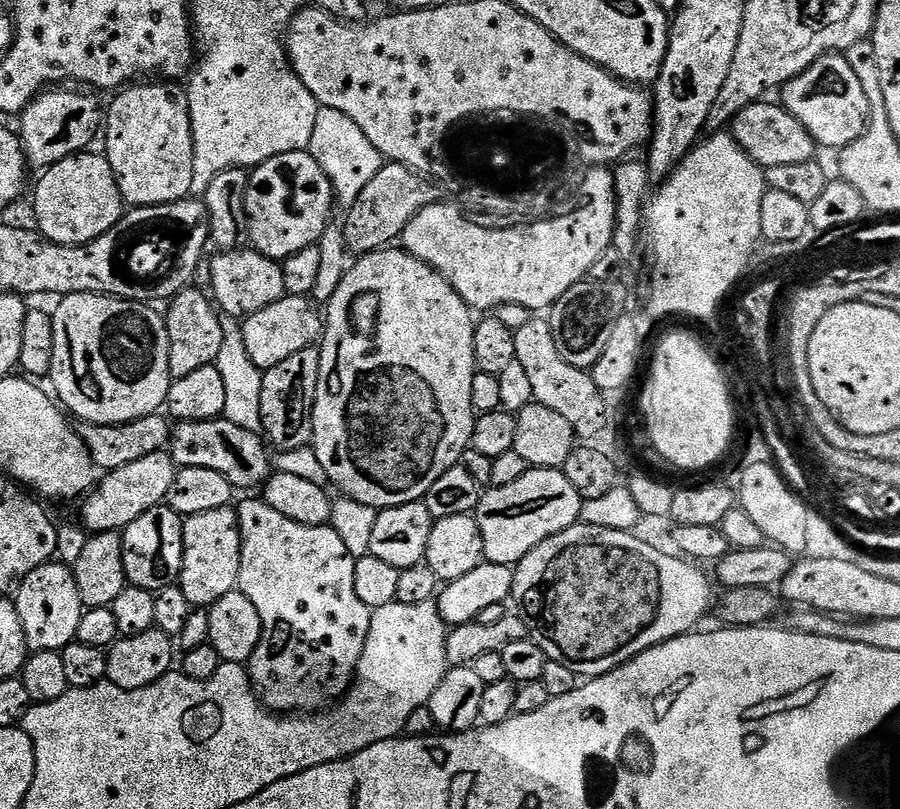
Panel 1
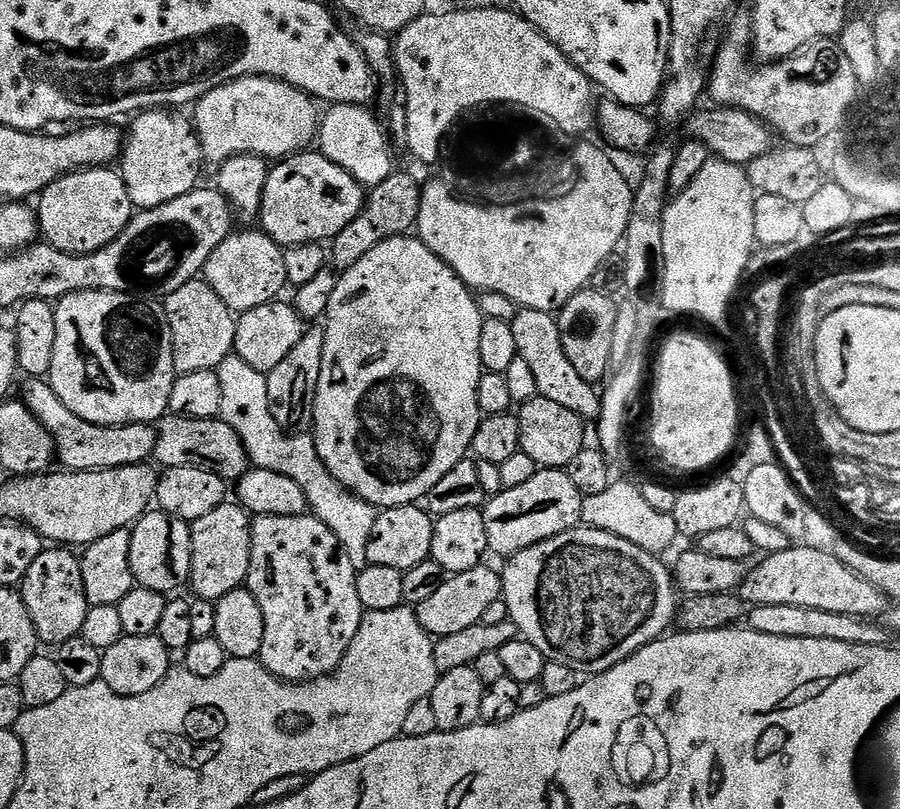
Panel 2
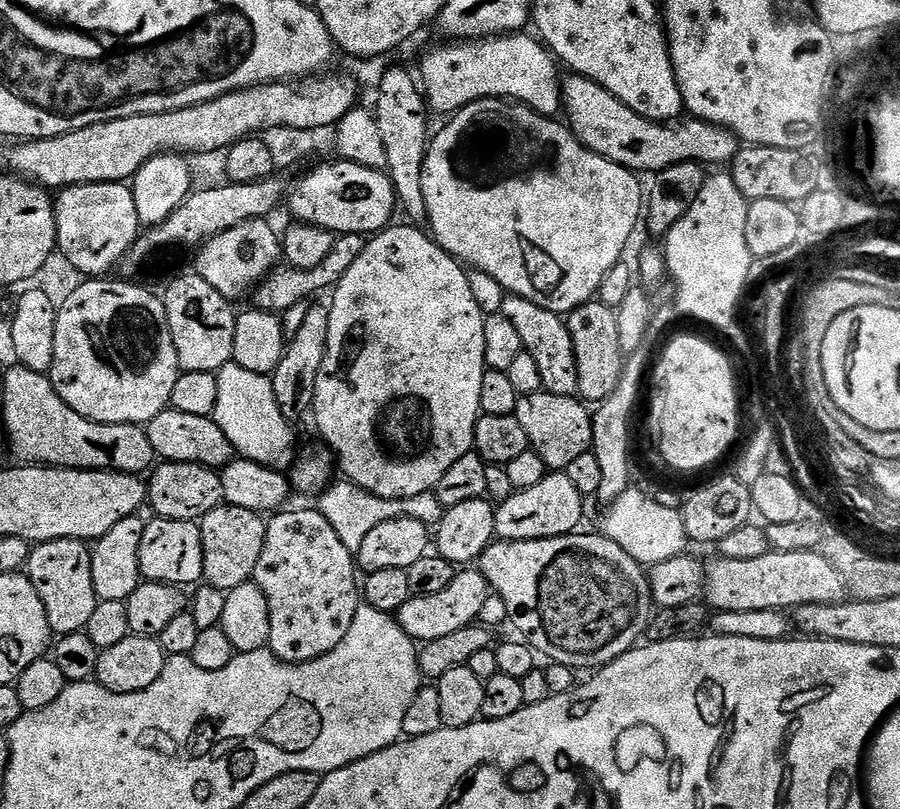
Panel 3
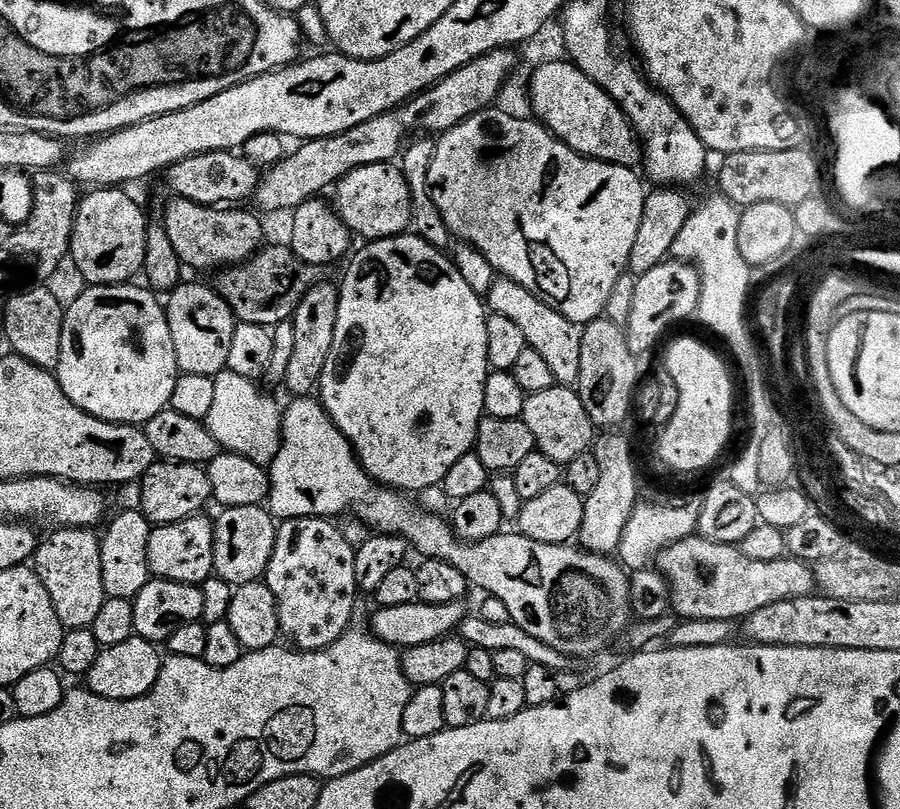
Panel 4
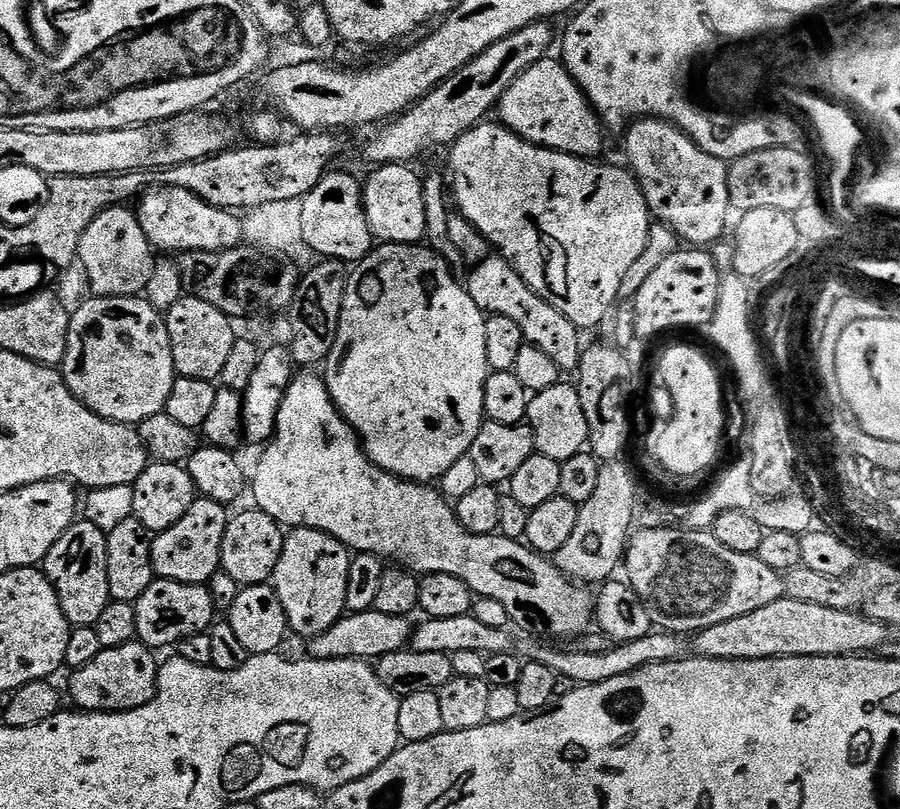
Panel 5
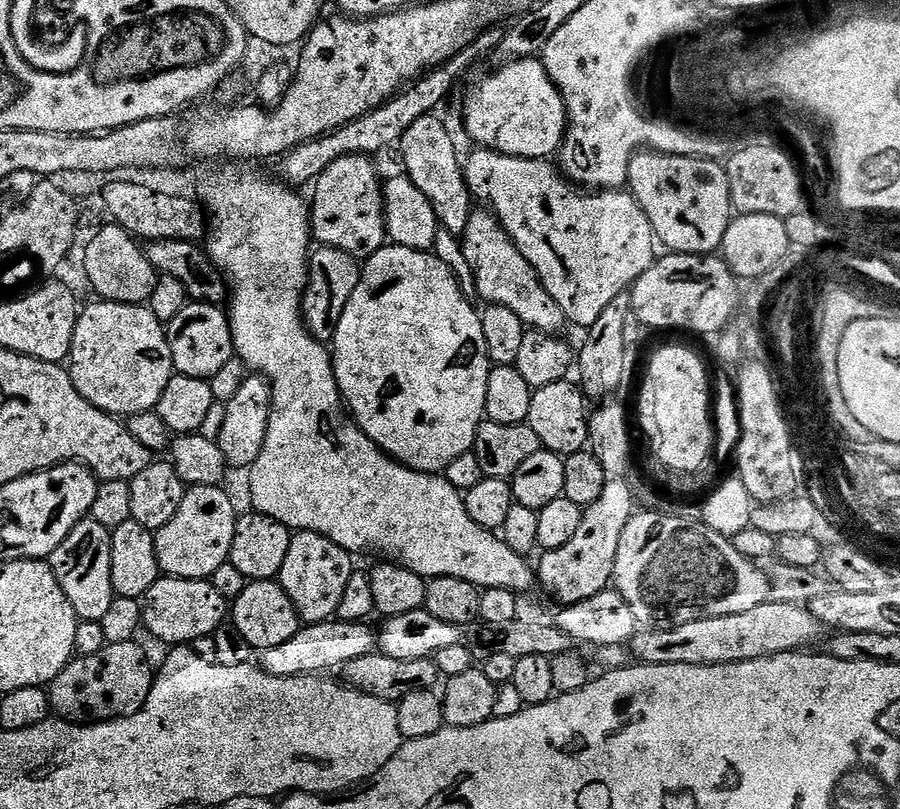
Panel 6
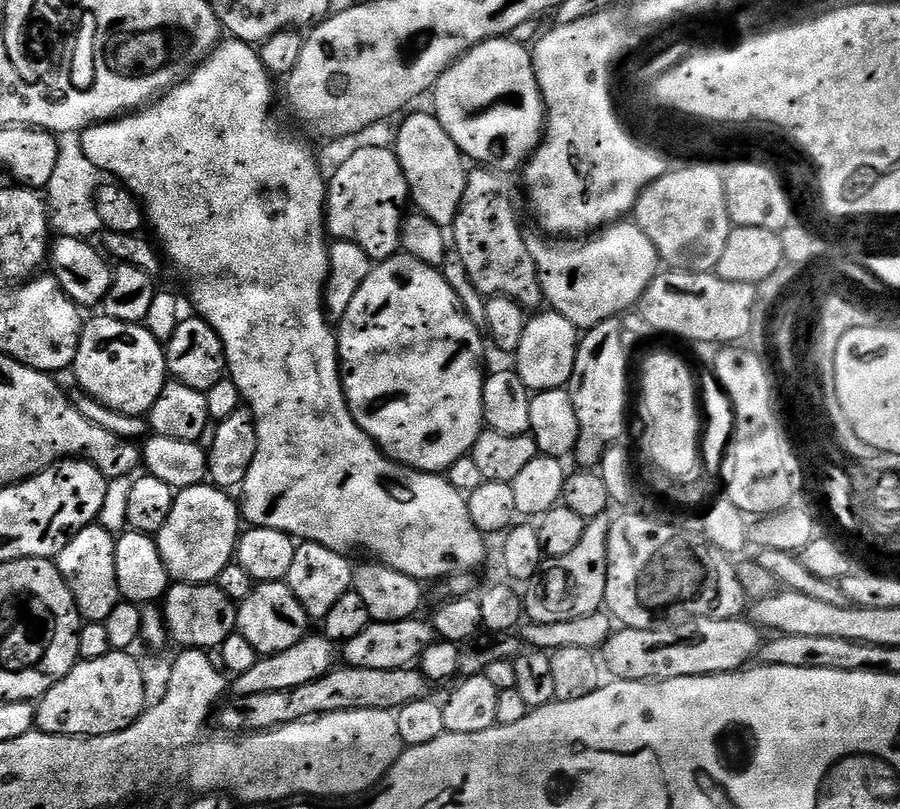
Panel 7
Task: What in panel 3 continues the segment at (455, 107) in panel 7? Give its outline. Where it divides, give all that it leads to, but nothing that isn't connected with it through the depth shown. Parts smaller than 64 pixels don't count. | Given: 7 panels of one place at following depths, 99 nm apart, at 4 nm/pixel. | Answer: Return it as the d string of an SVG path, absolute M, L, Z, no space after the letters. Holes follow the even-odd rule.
M575 74L569 77L562 84L562 108L565 113L568 111L568 127L594 154L631 172L659 174L668 167L688 161L703 166L728 166L742 147L734 133L716 124L695 118L684 118L679 122L657 122L642 114L634 114L630 106L614 98L614 94L593 80Z

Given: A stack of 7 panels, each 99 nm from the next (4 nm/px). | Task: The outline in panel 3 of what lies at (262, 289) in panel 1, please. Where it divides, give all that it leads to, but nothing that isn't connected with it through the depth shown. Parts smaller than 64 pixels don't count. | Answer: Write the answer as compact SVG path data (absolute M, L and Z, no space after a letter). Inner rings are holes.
M267 219L247 220L207 240L195 257L195 275L210 282L218 294L230 301L239 302L243 296L251 297L282 260L281 233L276 233L268 223Z

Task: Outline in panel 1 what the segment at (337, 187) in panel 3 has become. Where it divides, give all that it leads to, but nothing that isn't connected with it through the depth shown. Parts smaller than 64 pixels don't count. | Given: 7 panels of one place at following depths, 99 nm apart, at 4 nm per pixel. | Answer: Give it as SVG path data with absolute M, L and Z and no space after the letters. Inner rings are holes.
M309 151L278 154L257 164L248 178L245 202L251 247L271 260L283 262L290 254L306 250L306 246L319 245L320 236L333 219L332 202L331 180Z

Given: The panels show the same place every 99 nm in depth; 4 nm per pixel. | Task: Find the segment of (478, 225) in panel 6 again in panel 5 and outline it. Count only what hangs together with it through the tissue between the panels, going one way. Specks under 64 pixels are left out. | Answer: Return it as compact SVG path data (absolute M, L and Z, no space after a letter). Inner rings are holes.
M489 254L469 272L472 273L469 274L468 280L466 279L466 287L478 310L488 316L510 318L522 329L524 342L534 345L538 350L542 350L542 354L548 355L554 366L560 368L561 373L575 373L579 369L580 356L585 349L585 345L580 344L581 329L576 328L574 322L566 318L566 314L554 310L554 306L550 306L546 298L534 294L534 290L526 286L522 274L514 270L512 263L499 254Z

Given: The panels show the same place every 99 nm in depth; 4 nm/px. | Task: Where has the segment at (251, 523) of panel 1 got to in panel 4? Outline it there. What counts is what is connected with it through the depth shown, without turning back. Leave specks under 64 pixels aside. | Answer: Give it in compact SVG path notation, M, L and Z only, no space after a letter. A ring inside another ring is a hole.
M311 516L283 521L276 529L274 554L270 558L266 583L270 594L274 594L274 602L278 602L281 637L285 641L288 639L287 643L301 652L317 652L329 648L353 627L352 615L356 612L356 596L358 597L354 578L356 548L346 539L343 531L332 524L335 523L331 519Z

